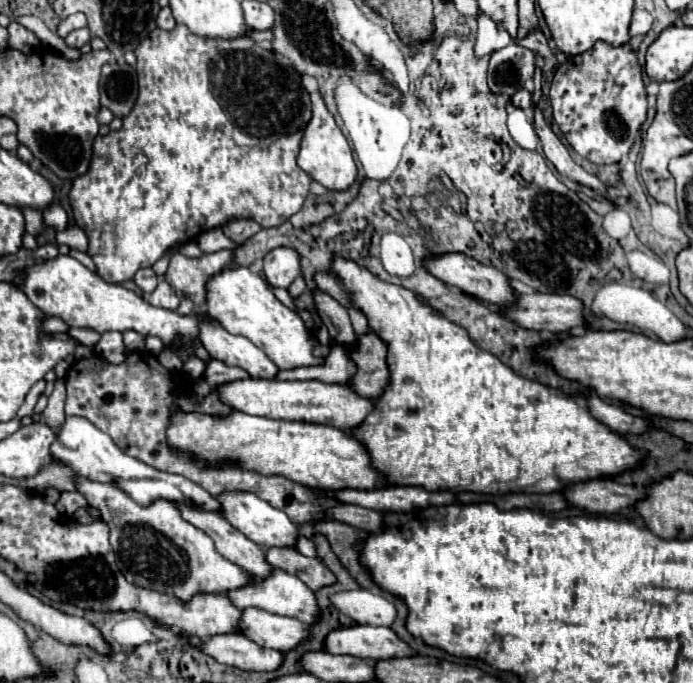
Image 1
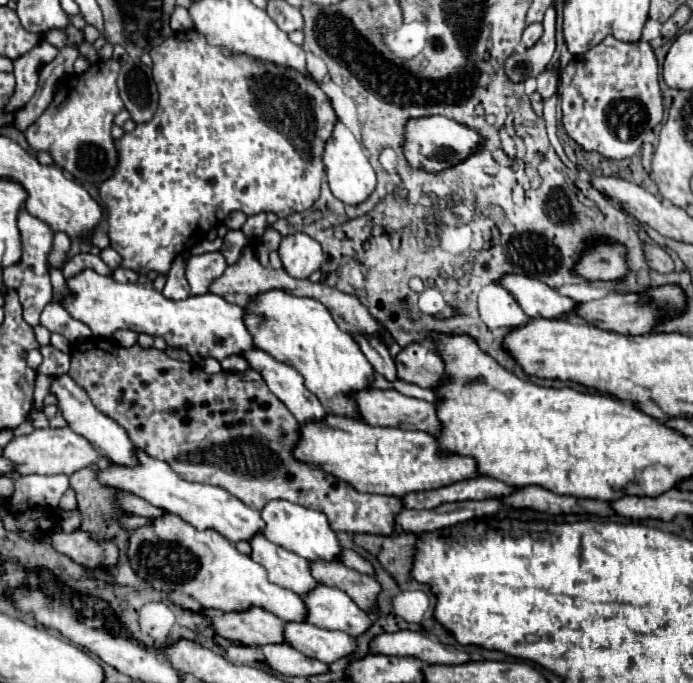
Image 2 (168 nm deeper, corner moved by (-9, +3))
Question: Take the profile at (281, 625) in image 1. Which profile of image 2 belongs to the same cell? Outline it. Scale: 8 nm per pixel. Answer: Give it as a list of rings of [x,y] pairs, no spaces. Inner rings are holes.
[[[287,622],[285,642],[303,652],[305,656],[317,658],[325,664],[331,664],[339,658],[347,658],[357,650],[357,640],[349,634],[323,630],[309,622]]]

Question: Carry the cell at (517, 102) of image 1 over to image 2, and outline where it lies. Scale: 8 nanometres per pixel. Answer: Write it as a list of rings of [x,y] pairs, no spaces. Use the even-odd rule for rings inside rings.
[[[547,68],[545,72],[539,74],[537,92],[543,98],[551,98],[557,92],[557,88],[559,88],[559,72],[561,72],[561,68]]]

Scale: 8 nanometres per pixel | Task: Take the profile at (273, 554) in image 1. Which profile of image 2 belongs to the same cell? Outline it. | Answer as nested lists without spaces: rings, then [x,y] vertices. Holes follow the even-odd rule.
[[[311,562],[311,572],[321,584],[347,592],[359,608],[373,614],[379,610],[377,596],[381,592],[381,584],[373,576],[347,568],[341,562]]]

